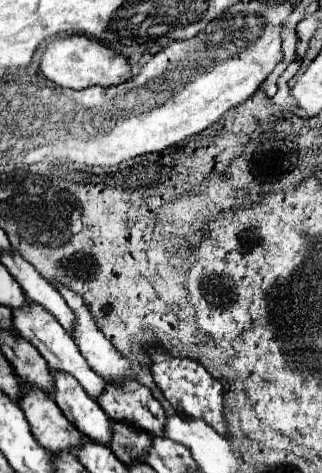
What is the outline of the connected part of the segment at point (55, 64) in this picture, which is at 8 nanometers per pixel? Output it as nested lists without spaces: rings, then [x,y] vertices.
[[[62,36],[52,42],[48,42],[42,60],[40,60],[40,72],[54,84],[72,88],[72,90],[84,90],[90,86],[116,86],[130,78],[130,66],[124,56],[116,54],[114,50],[102,46],[100,42],[86,38],[86,36]]]

